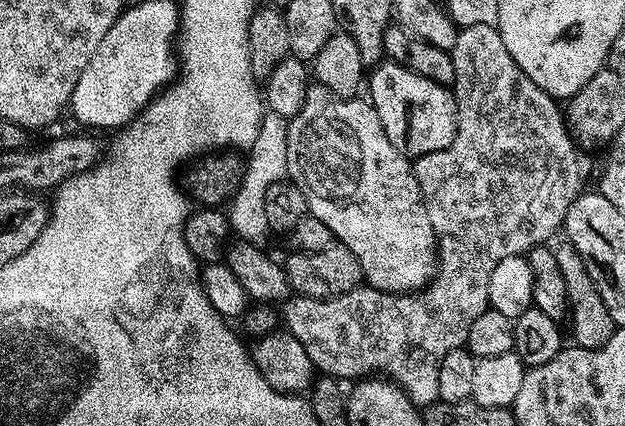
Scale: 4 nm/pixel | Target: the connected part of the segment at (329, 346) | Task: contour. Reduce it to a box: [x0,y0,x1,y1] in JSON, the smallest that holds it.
[281,24,579,408]

